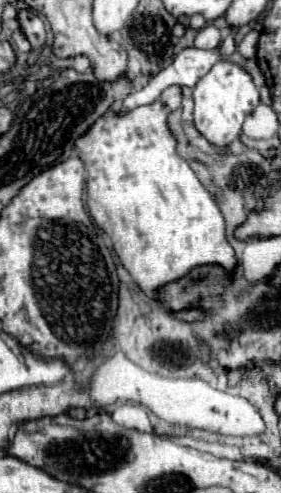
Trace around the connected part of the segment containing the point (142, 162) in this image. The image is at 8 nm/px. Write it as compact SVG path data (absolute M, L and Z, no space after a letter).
M167 87L153 105L137 107L125 117L109 109L87 137L75 141L87 169L89 213L111 237L113 249L133 281L151 299L157 299L163 285L199 265L219 265L227 273L237 267L217 201L177 155L175 139L167 129L167 113L179 105L181 87Z

